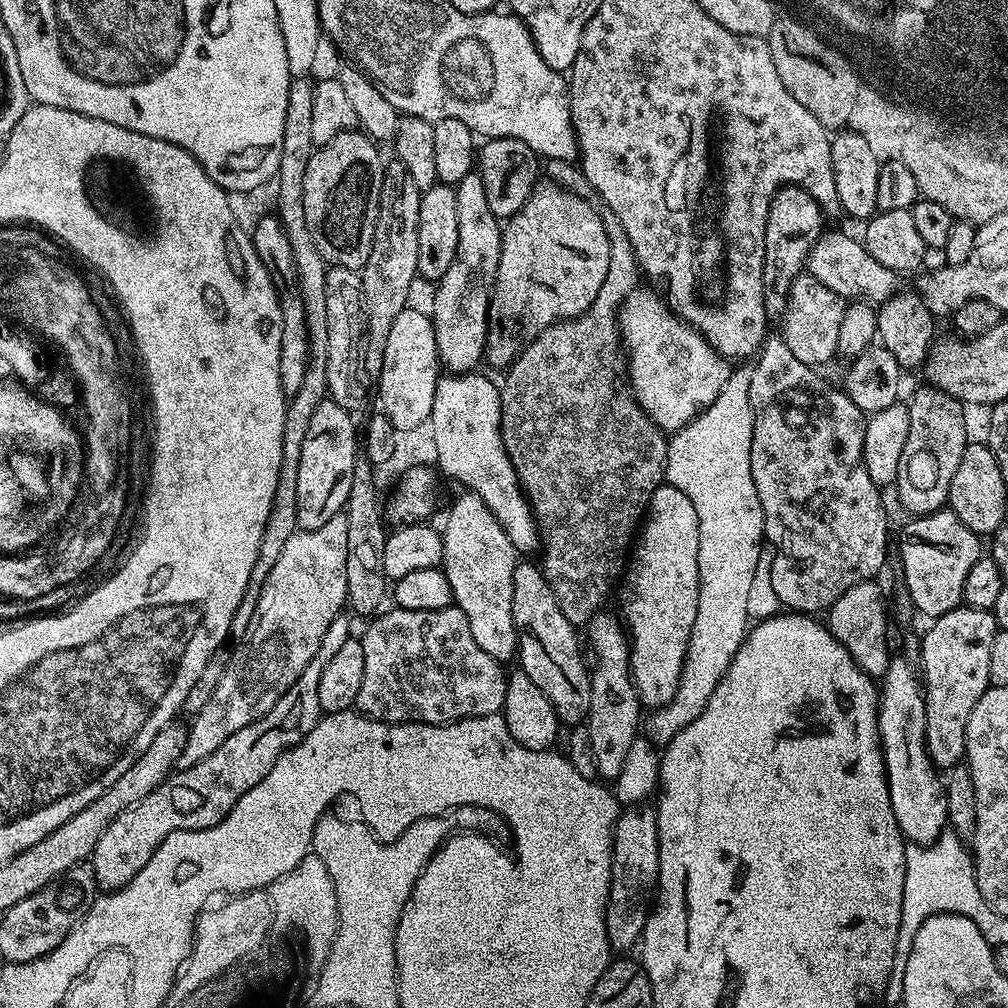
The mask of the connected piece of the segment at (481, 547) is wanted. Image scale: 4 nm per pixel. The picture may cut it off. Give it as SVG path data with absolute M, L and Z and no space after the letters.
M465 491L452 504L448 521L442 527L444 538L444 563L446 578L450 582L455 607L466 614L474 642L501 662L515 657L518 637L514 622L514 570L518 563L516 547L506 538L506 530L494 514L473 492Z

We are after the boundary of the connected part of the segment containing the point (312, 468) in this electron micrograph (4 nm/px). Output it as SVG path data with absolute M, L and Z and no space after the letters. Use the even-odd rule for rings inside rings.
M326 398L310 417L306 442L302 442L302 458L298 458L297 529L318 530L318 526L345 511L358 455L358 430L356 434L352 416L349 409Z

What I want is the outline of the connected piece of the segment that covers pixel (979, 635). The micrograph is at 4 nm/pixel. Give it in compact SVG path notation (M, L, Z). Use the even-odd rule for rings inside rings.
M961 606L931 621L928 633L920 640L920 656L924 660L924 680L922 693L926 706L926 730L924 739L928 746L928 755L937 769L947 770L965 759L966 722L978 706L978 698L990 687L990 645L994 643L994 634L998 630L996 617L986 609Z

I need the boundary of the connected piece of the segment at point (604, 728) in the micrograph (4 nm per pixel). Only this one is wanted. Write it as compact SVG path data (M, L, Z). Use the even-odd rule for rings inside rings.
M601 610L588 621L586 631L588 640L592 643L592 652L596 655L596 668L594 664L590 672L592 697L586 727L593 758L596 760L596 775L612 782L622 770L622 762L626 754L630 754L630 746L638 739L639 732L636 731L639 728L641 731L642 728L642 705L636 692L636 684L632 680L630 637L625 625L621 621L619 624L608 610Z

